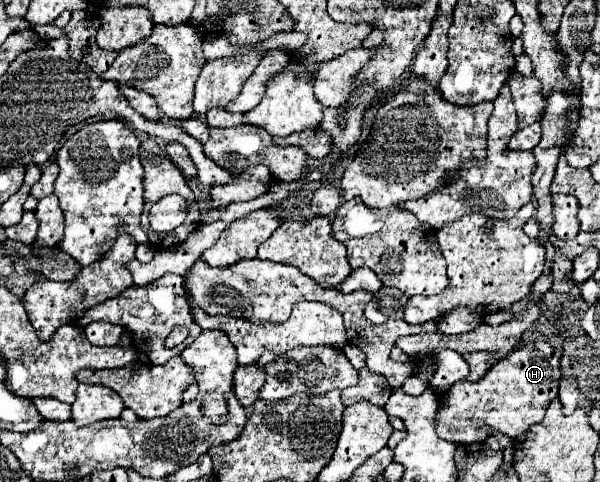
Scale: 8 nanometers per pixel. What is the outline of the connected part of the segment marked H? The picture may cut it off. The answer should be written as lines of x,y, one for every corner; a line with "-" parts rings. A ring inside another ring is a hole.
529,342
521,348
511,350
505,358
497,360
491,370
477,382
459,380
451,386
445,398
439,402
437,414
433,418
437,436
443,440
473,444
481,442
481,432
477,432
477,424
483,422
511,438
523,434
529,426
543,420
547,406
557,396
559,386
559,358
561,352
551,348
547,342
-
467,434
475,434
477,438
467,438

